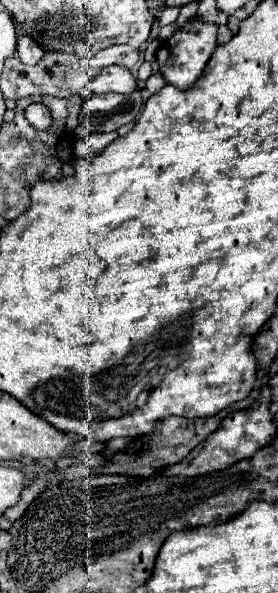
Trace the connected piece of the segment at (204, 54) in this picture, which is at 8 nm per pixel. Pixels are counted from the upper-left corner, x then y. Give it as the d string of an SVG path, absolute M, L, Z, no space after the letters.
M193 18L183 26L183 30L179 28L159 48L159 52L157 52L159 70L165 76L167 84L173 84L181 90L187 90L201 76L201 72L203 72L203 68L205 68L205 64L211 58L215 48L217 48L217 24L209 24L209 22L201 22L199 18Z

